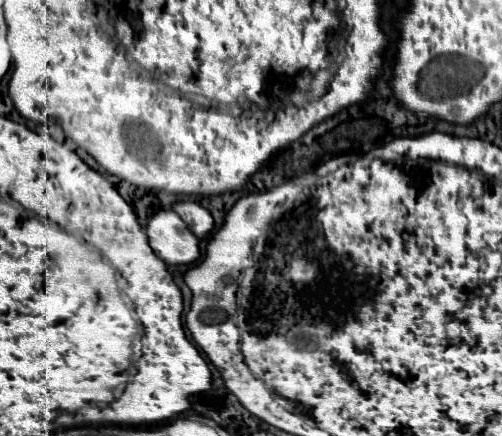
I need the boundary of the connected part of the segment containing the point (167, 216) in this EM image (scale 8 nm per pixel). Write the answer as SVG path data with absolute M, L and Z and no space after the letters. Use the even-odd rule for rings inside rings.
M159 210L145 232L155 254L167 264L193 264L201 254L199 240L173 210Z

